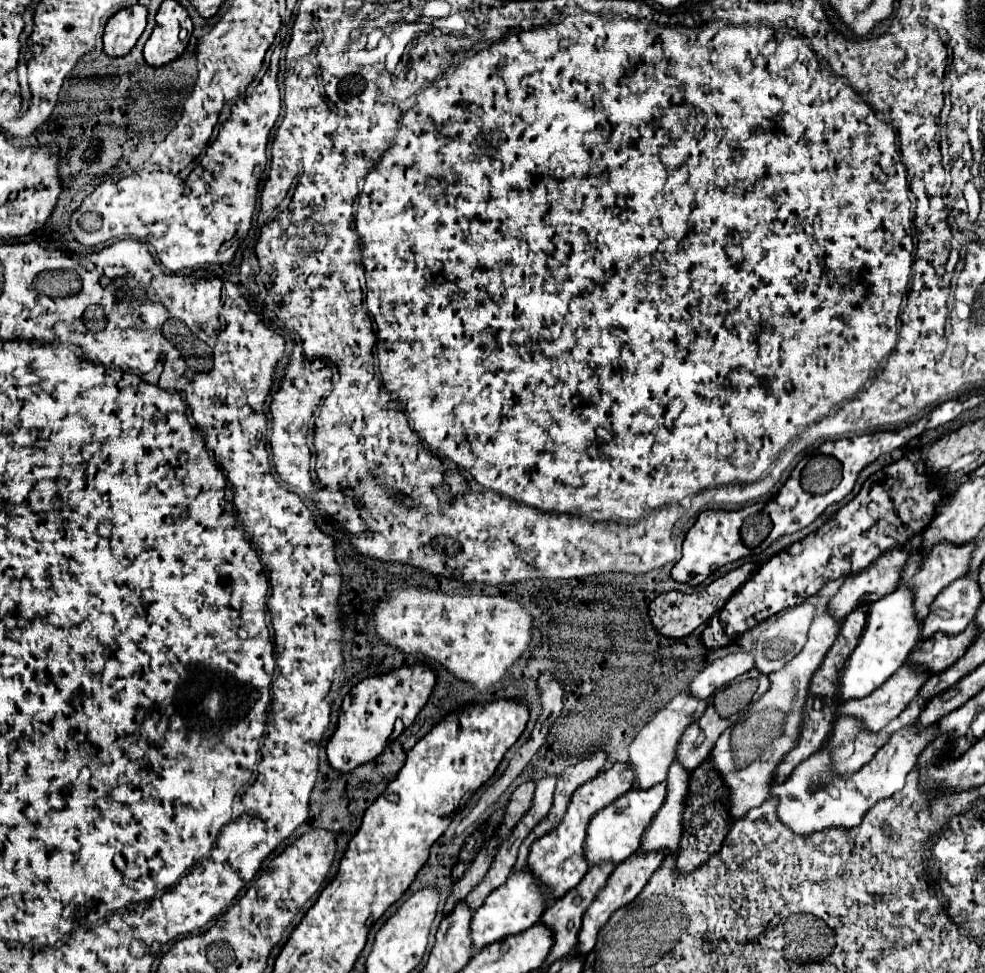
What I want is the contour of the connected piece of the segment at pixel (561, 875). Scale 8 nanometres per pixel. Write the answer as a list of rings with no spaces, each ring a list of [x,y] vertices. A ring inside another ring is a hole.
[[[614,763],[612,769],[596,775],[592,781],[584,783],[582,787],[578,787],[574,791],[574,795],[572,795],[570,807],[568,807],[564,819],[560,821],[560,825],[532,843],[530,855],[528,855],[528,871],[536,879],[540,879],[548,899],[564,897],[586,875],[586,871],[588,871],[588,863],[584,863],[586,827],[588,827],[590,819],[600,809],[608,807],[612,801],[622,797],[630,787],[632,787],[632,769],[626,763]]]

